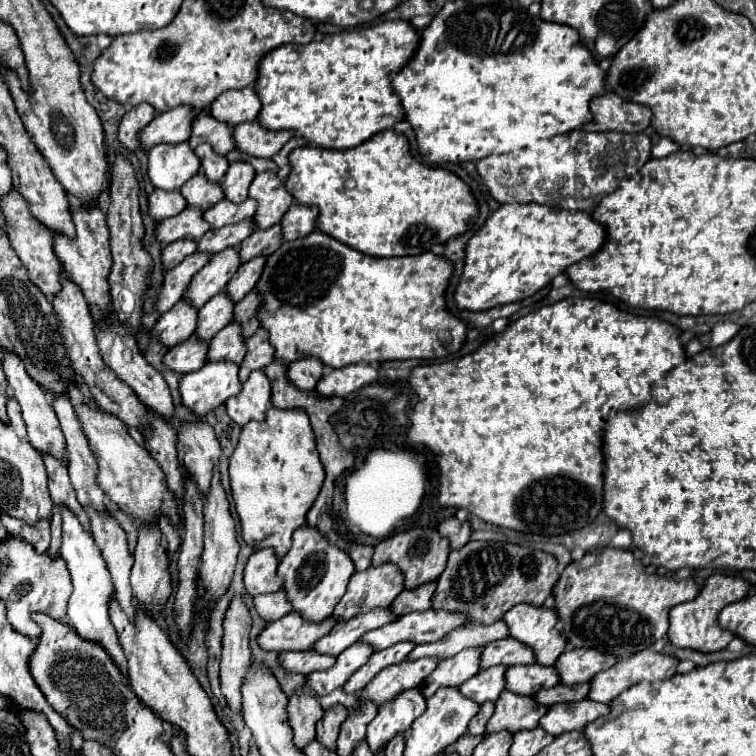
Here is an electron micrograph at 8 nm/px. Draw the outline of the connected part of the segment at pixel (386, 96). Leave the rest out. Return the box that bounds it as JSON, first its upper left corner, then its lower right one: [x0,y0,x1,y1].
[255,20,419,150]

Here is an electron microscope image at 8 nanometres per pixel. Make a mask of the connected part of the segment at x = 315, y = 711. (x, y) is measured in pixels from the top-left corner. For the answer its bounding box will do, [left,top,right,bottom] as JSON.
[289,694,323,750]

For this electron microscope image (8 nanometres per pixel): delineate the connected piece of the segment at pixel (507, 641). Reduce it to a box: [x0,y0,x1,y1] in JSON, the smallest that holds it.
[479,636,535,670]

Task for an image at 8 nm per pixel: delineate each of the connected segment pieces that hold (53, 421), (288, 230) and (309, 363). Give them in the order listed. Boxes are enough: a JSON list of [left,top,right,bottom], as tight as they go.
[[3,350,65,456],[281,204,317,240],[287,358,323,390]]

